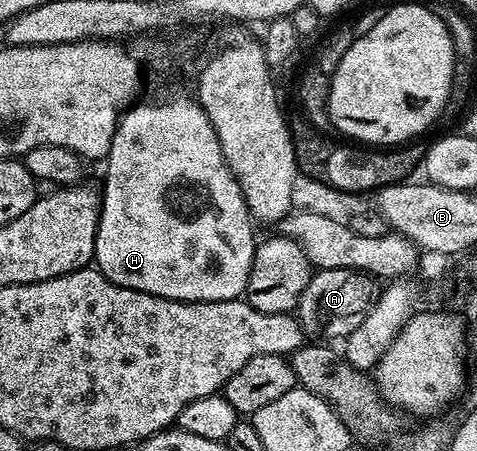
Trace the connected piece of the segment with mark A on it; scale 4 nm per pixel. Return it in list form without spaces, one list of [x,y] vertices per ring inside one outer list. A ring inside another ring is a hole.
[[[321,269],[311,274],[311,281],[299,296],[297,316],[304,334],[315,339],[346,339],[363,322],[377,296],[377,281],[370,273],[357,269]]]

